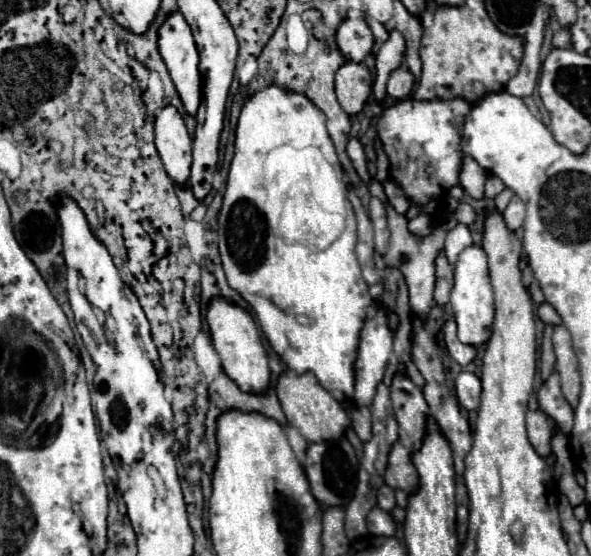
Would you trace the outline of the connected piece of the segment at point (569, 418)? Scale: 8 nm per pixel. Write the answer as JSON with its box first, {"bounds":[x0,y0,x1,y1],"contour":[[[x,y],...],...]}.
{"bounds":[537,371,573,437],"contour":[[[553,371],[549,375],[549,379],[539,387],[537,401],[539,401],[539,409],[555,421],[555,425],[561,429],[561,433],[565,437],[569,437],[569,433],[573,429],[573,409],[569,407],[569,403],[563,397],[557,371]]]}

